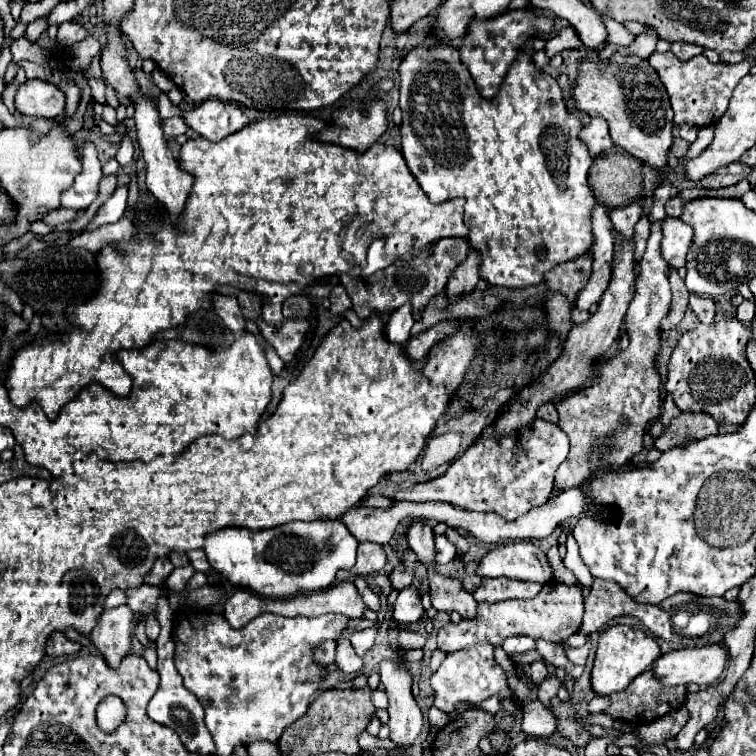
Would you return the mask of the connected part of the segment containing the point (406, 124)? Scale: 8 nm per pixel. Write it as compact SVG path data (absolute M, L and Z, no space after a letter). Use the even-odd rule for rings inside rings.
M428 36L422 40L420 48L408 52L408 56L400 62L398 68L400 74L400 108L402 108L402 156L406 158L406 164L412 172L412 176L416 178L416 182L420 184L420 188L424 190L424 194L428 196L428 200L432 204L440 204L440 202L448 202L454 198L466 198L466 202L470 206L466 206L466 218L464 224L470 230L470 246L472 250L480 252L482 256L482 264L480 264L480 278L484 278L490 286L506 286L506 288L526 288L532 284L540 284L544 282L544 274L548 270L552 270L554 266L574 260L576 256L584 256L592 250L594 246L594 236L592 236L592 208L596 206L596 198L594 192L588 186L588 170L592 166L592 156L588 154L586 144L578 138L578 132L582 130L582 122L570 114L564 106L562 100L562 92L560 86L556 84L556 80L544 72L538 72L532 58L526 52L520 52L516 62L512 64L510 72L504 78L504 84L500 88L500 92L492 98L492 100L484 100L472 78L468 68L460 62L460 54L456 48L444 46L442 42L438 42L436 38Z

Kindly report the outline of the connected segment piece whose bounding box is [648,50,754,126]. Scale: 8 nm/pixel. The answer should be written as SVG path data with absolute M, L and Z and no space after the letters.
M670 50L664 54L652 54L650 66L658 72L662 84L666 86L666 92L670 96L670 104L674 110L674 122L692 122L696 126L710 126L720 120L720 116L726 112L728 102L732 98L732 92L736 84L750 72L754 66L754 60L744 60L740 64L712 64L706 60L704 54L694 56L688 62L678 60Z

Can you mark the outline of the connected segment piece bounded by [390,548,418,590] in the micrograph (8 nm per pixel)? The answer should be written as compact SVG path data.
M406 548L404 550L404 556L400 560L400 564L394 568L394 572L390 574L390 582L392 586L396 586L396 590L402 590L406 586L410 586L410 580L414 578L414 572L416 572L416 566L418 566L418 560L416 560L416 554Z

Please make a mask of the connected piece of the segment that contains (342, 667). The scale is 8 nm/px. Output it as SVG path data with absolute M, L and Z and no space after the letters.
M338 638L336 640L336 658L334 664L344 676L358 676L364 670L364 660L354 652L352 644L348 638Z

